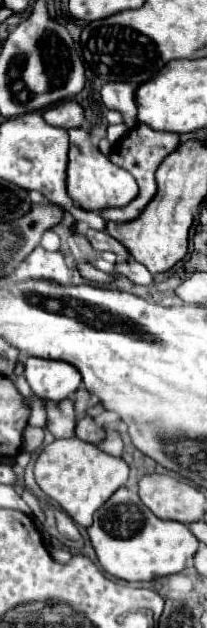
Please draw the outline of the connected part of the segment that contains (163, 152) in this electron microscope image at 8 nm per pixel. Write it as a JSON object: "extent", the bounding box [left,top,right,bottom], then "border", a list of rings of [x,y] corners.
{"extent":[99,124,179,222],"border":[[[137,124],[135,128],[131,128],[127,132],[127,136],[113,146],[111,152],[111,160],[125,160],[125,170],[129,174],[133,174],[133,178],[139,184],[139,196],[135,196],[135,200],[131,204],[127,204],[127,208],[107,208],[107,212],[99,212],[103,216],[103,220],[115,220],[115,222],[129,222],[133,218],[137,218],[143,208],[151,202],[151,198],[155,196],[155,170],[159,168],[159,164],[163,162],[165,156],[169,156],[175,148],[179,146],[179,136],[173,136],[169,132],[155,132],[151,128],[147,128],[145,124]]]}

